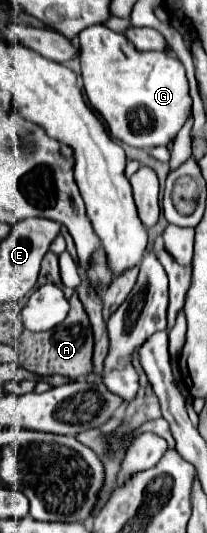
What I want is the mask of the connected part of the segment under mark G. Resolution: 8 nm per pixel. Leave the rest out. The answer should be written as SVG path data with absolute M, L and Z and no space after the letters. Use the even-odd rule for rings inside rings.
M101 24L79 32L79 60L83 90L89 104L103 116L113 138L135 146L167 146L191 110L189 84L183 64L165 52L139 52L123 34Z

